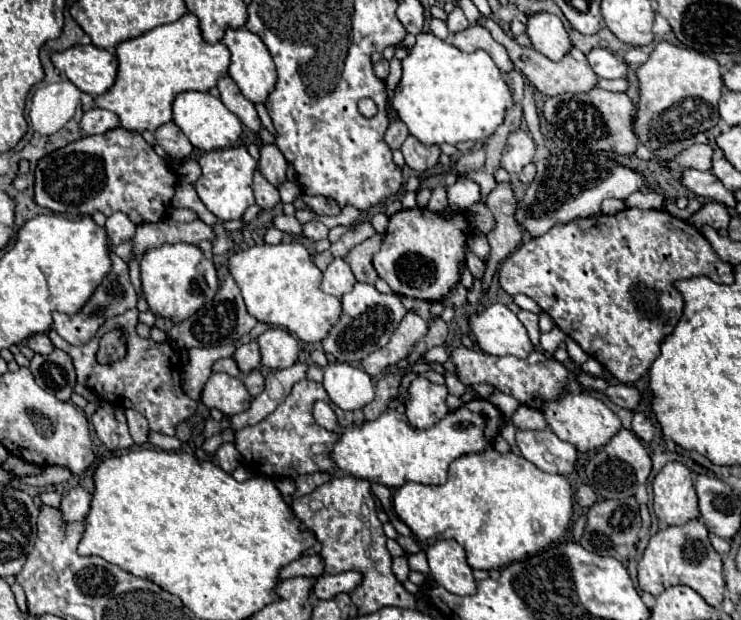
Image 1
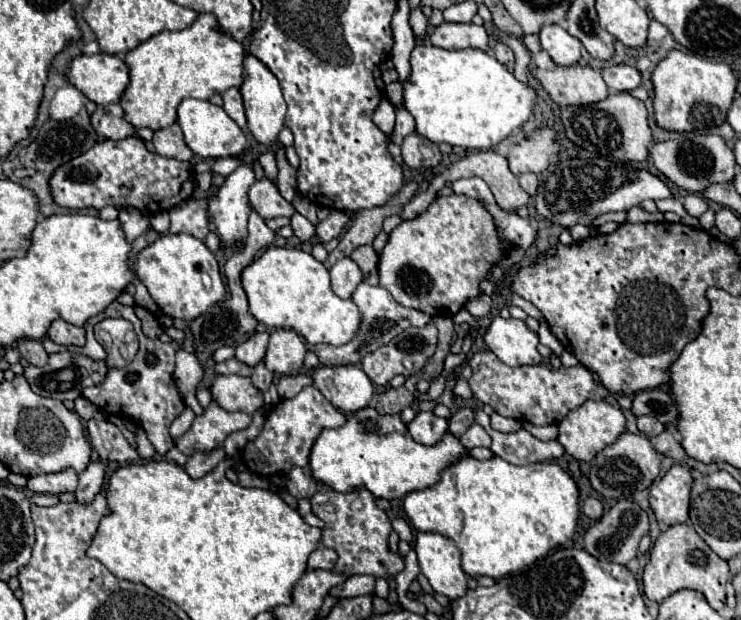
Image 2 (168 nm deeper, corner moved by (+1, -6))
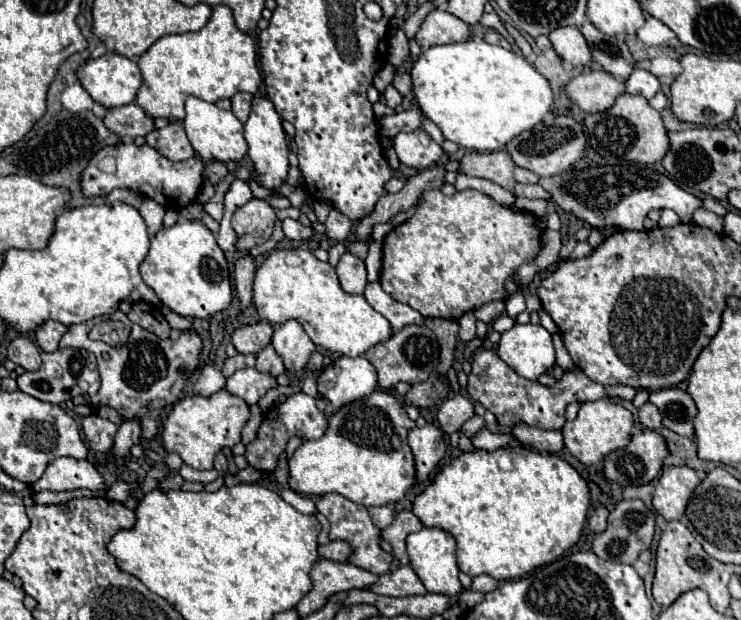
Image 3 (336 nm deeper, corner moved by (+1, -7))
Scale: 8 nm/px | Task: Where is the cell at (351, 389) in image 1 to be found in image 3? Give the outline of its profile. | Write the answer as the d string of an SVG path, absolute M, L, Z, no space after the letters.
M337 356L335 362L321 372L317 390L341 408L353 400L369 396L377 388L377 372L365 356Z

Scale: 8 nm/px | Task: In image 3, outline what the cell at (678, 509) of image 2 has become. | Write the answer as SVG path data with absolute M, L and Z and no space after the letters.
M669 466L661 472L655 492L653 506L669 522L681 520L687 508L687 502L699 484L699 476L693 468L687 466Z

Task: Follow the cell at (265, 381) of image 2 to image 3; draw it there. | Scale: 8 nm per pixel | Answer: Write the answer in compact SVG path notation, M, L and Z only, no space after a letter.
M269 344L269 346L265 346L259 354L257 354L257 370L261 370L261 372L267 372L267 374L273 374L273 376L279 376L279 374L283 374L285 372L285 368L283 368L283 360L281 360L281 356L275 352L275 348Z

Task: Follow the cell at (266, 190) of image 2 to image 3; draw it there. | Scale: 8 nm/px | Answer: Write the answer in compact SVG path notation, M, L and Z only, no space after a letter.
M249 200L243 208L235 212L231 220L231 226L237 234L237 250L245 254L249 248L267 242L273 234L275 222L275 212L265 200Z

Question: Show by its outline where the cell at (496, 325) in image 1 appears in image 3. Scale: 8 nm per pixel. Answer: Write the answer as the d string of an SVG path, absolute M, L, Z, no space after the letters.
M515 324L509 332L501 334L497 354L527 380L537 380L555 366L553 340L541 324Z

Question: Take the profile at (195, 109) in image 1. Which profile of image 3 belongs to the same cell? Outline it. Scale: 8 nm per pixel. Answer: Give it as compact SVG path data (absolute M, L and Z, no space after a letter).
M189 96L185 102L187 116L183 120L183 128L187 132L187 138L195 152L203 160L219 160L219 162L239 162L247 156L247 142L243 138L243 124L237 120L237 116L229 110L221 110L215 104L209 104L201 98Z

